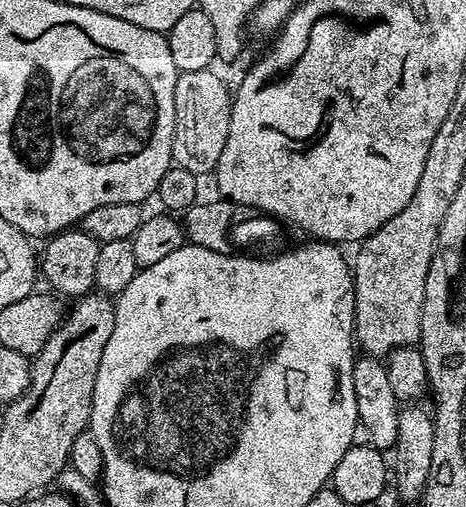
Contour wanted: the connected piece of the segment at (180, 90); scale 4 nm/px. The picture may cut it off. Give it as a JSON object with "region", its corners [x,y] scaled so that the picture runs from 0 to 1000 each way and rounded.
{"region":[[[453,132],[384,144],[373,170],[373,217],[378,219],[378,262],[369,282],[369,314],[376,329],[408,335],[425,351],[461,341],[485,288],[498,231],[494,166]]]}

